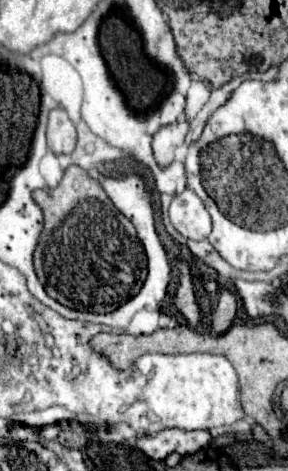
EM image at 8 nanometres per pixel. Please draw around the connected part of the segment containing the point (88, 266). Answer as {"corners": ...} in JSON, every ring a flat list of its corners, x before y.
{"corners":[[68,167,56,189,34,191,32,199,44,213,44,231,34,253,34,267,52,299,76,311,112,313,140,291,148,261,136,229,84,169]]}

